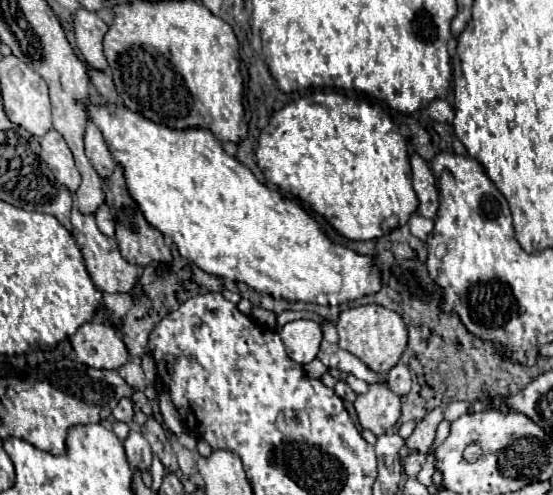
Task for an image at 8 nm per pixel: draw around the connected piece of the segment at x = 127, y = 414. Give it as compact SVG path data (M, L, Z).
M121 399L119 405L113 409L115 421L123 421L127 425L133 423L133 415L135 415L135 411L133 411L133 401L131 399Z

